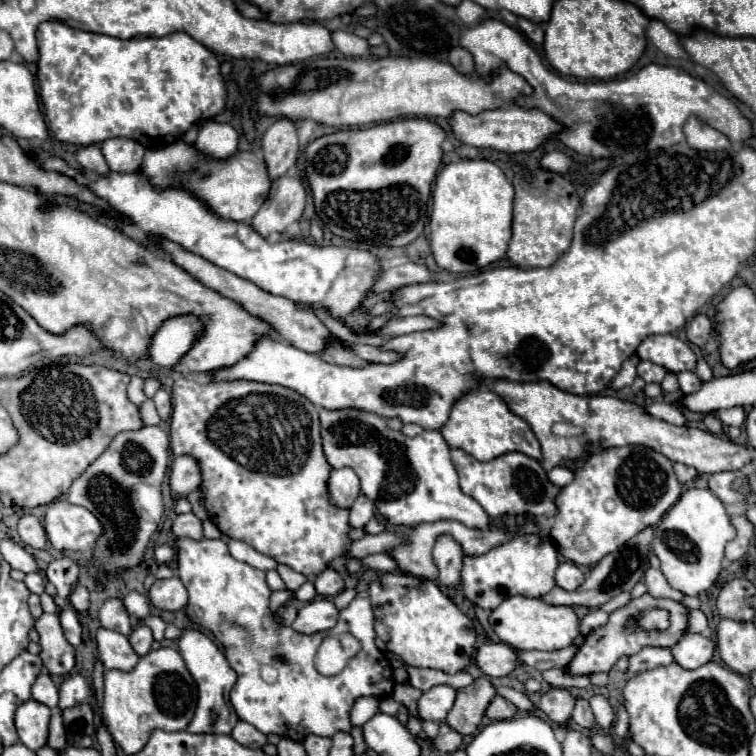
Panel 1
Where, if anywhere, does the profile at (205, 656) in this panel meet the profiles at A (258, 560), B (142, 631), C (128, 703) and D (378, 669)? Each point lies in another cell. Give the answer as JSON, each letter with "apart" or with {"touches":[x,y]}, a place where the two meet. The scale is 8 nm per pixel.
{"A":"apart","B":"apart","C":{"touches":[193,680]},"D":{"touches":[233,685]}}

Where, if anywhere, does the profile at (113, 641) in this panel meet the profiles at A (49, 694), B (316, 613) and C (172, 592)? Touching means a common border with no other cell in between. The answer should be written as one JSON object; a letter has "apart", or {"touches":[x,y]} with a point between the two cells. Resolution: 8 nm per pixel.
{"A":"apart","B":"apart","C":"apart"}

